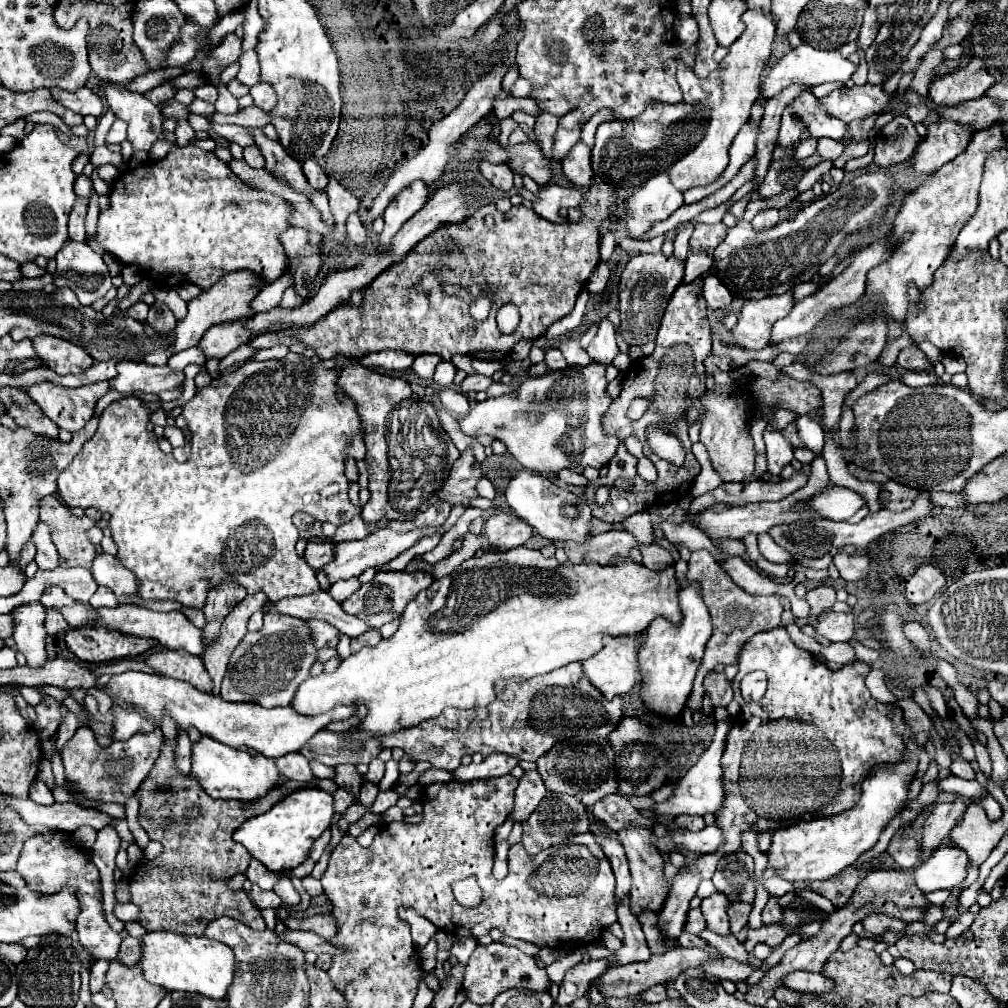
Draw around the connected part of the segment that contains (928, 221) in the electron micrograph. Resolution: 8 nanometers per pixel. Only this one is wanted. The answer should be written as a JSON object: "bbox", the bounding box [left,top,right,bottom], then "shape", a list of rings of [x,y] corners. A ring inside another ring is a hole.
{"bbox":[866,127,1006,321],"shape":[[[992,127],[986,131],[974,133],[970,145],[962,155],[946,163],[942,169],[938,169],[934,175],[930,175],[916,191],[908,193],[900,213],[894,221],[894,229],[888,235],[890,241],[900,241],[896,251],[890,255],[888,261],[872,267],[868,273],[868,285],[866,295],[874,301],[882,301],[882,307],[886,307],[886,313],[892,315],[896,321],[904,321],[908,311],[908,281],[916,283],[916,287],[924,289],[932,283],[934,271],[944,263],[948,257],[954,239],[958,237],[960,229],[968,223],[968,219],[974,215],[978,207],[978,187],[982,181],[984,161],[986,155],[992,149],[998,149],[1006,143],[1006,137],[1002,135],[1000,127]],[[912,231],[910,239],[902,241],[904,233]]]}

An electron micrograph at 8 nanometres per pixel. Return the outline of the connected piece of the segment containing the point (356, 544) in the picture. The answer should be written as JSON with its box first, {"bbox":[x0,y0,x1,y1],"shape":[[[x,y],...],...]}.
{"bbox":[322,529,438,583],"shape":[[[382,529],[382,531],[376,531],[360,541],[346,541],[346,543],[334,543],[334,559],[322,567],[322,571],[326,573],[326,579],[328,583],[336,583],[338,579],[350,579],[350,577],[360,577],[368,567],[378,567],[378,565],[384,565],[388,561],[392,561],[394,557],[398,557],[402,551],[410,549],[420,537],[426,537],[426,535],[432,535],[436,533],[438,529],[414,529],[410,533],[396,533],[392,529]]]}

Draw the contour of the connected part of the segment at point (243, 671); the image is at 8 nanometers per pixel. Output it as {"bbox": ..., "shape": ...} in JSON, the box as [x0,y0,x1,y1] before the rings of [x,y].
{"bbox":[222,613,316,707],"shape":[[[266,613],[264,627],[258,633],[246,633],[234,649],[222,685],[230,685],[230,691],[240,691],[240,701],[262,703],[262,707],[286,707],[292,703],[298,685],[308,677],[314,659],[316,647],[302,619]]]}

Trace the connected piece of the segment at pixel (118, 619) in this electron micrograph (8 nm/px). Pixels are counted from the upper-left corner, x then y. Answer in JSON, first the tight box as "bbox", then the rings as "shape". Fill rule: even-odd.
{"bbox":[92,605,206,655],"shape":[[[118,605],[116,609],[98,609],[100,619],[96,623],[92,623],[94,627],[108,627],[108,629],[116,629],[128,635],[138,635],[138,637],[150,637],[156,639],[162,647],[166,649],[184,649],[190,655],[202,655],[206,641],[202,635],[202,629],[194,627],[182,613],[172,611],[172,613],[156,613],[156,611],[148,611],[146,607],[140,605]]]}

